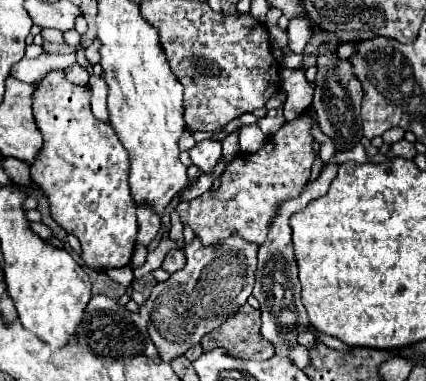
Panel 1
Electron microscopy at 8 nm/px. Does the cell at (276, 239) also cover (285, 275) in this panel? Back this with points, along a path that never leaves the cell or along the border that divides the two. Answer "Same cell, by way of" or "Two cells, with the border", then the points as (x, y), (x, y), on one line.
Same cell, by way of (278, 257)

